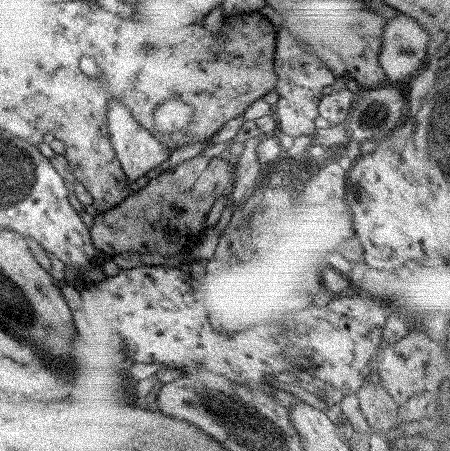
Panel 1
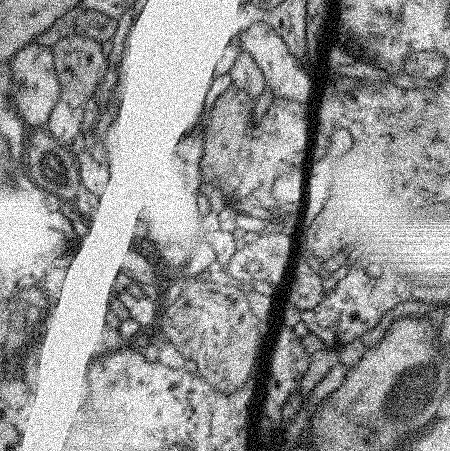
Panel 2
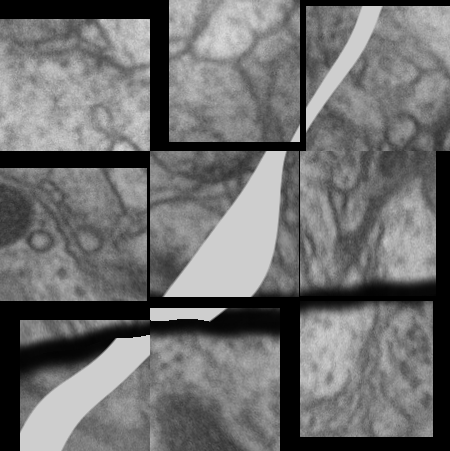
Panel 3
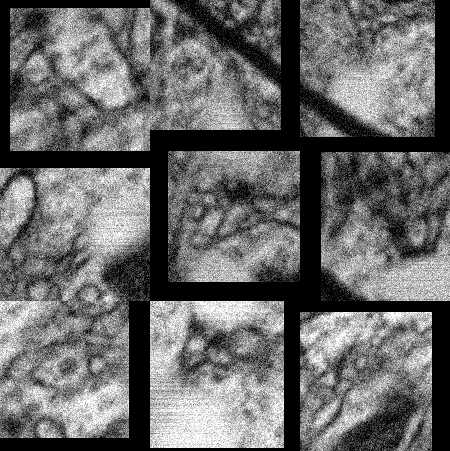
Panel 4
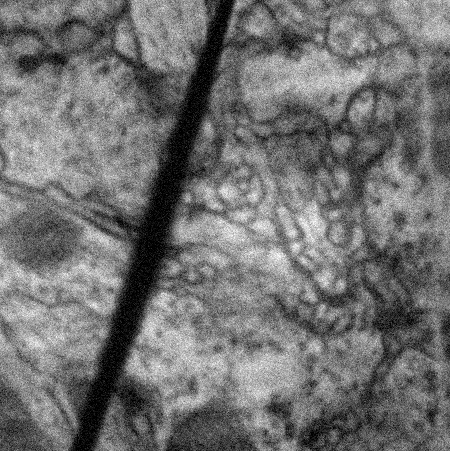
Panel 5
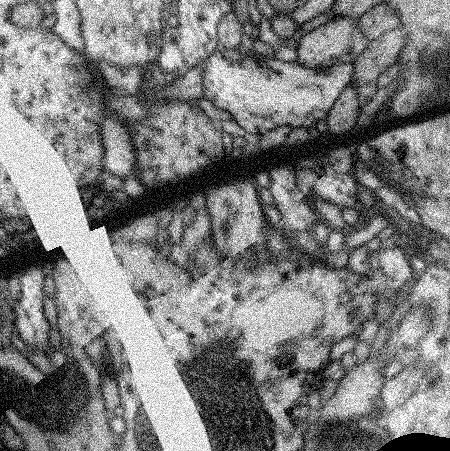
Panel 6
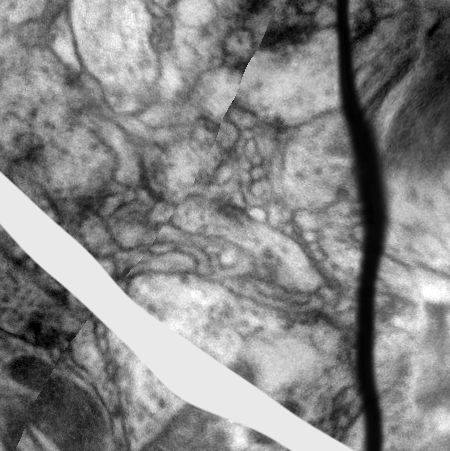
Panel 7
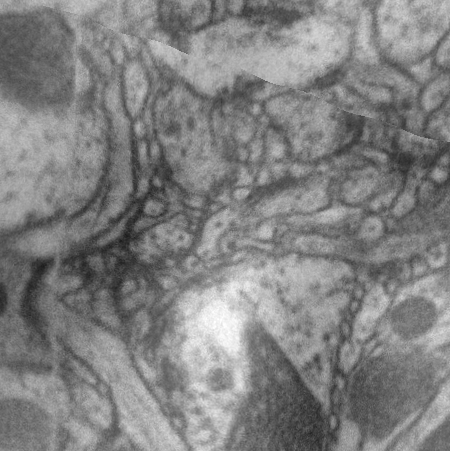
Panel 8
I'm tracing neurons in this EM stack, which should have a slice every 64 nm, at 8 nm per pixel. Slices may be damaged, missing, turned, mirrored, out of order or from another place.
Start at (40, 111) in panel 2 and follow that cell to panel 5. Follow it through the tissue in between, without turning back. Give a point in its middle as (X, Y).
(295, 78)

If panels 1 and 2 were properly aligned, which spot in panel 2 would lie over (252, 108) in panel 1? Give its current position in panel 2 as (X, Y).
(219, 202)

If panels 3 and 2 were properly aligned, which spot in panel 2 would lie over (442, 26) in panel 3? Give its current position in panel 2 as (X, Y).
(31, 0)

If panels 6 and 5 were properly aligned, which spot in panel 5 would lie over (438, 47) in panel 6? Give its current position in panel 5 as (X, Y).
(447, 62)

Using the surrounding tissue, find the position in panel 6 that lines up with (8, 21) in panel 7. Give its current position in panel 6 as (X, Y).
(13, 0)

